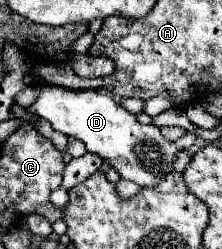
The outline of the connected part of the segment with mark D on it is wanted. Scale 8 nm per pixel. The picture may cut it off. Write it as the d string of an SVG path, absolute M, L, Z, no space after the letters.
M40 87L38 101L30 107L32 113L46 119L54 131L74 137L86 145L86 151L108 161L122 179L134 181L138 187L154 187L172 173L172 163L178 151L194 145L198 135L188 131L178 141L166 141L158 127L140 125L132 113L112 99L106 91L68 91L64 87Z

